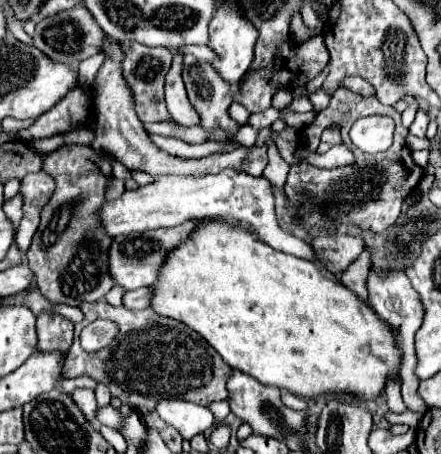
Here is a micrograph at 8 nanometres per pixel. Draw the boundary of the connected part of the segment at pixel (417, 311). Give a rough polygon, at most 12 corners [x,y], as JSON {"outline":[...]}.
{"outline":[[403,272],[367,278],[369,302],[401,350],[403,402],[425,412],[417,394],[413,336],[423,306]]}

